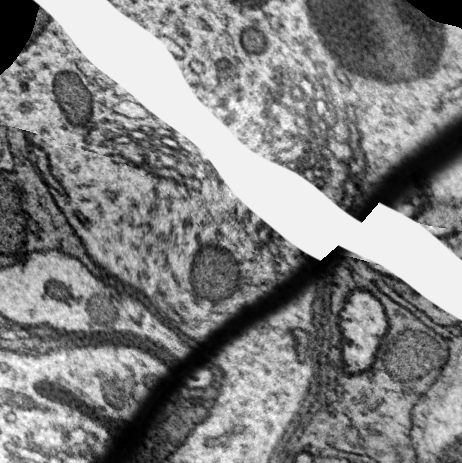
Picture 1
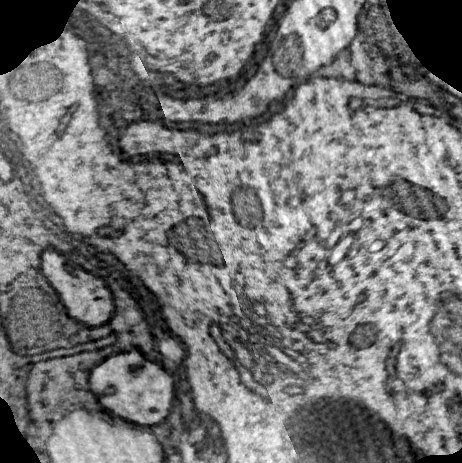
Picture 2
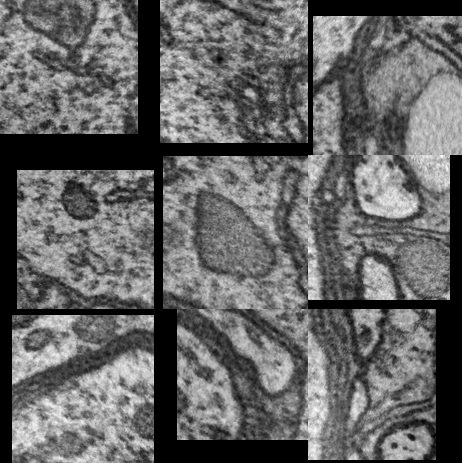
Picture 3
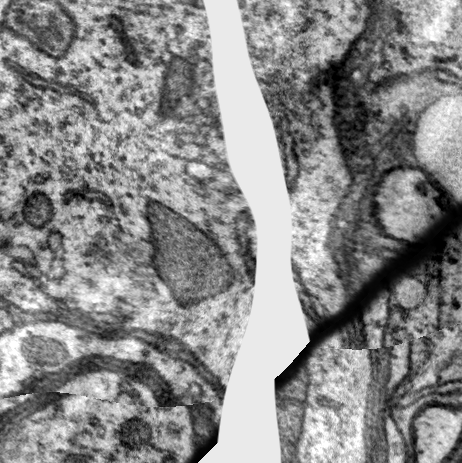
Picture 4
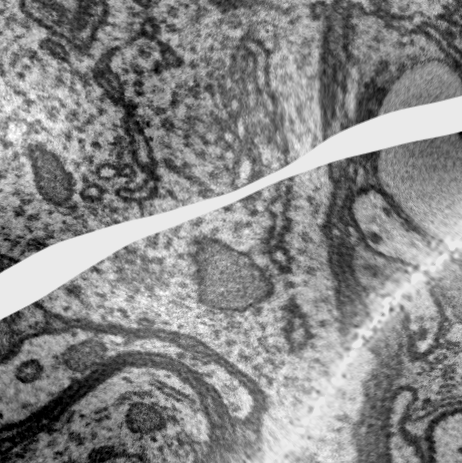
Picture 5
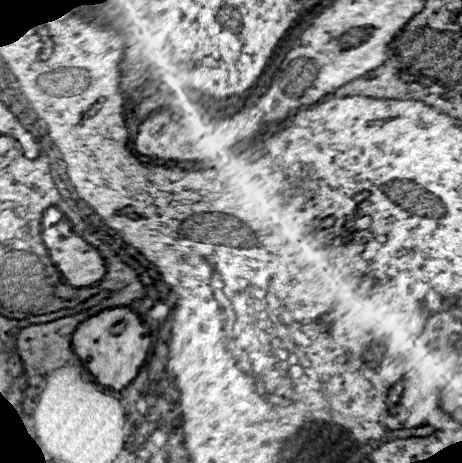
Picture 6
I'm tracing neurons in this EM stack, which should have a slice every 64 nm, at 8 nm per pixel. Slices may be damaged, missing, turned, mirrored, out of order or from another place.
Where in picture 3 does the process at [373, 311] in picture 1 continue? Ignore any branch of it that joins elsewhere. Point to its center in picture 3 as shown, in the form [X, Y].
[377, 290]

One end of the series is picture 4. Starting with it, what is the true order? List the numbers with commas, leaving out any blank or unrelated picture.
4, 3, 5, 6, 2, 1

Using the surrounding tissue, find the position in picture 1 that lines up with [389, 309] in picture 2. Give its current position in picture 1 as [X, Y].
[221, 28]

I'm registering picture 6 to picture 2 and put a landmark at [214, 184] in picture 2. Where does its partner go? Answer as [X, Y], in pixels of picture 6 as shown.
[237, 212]

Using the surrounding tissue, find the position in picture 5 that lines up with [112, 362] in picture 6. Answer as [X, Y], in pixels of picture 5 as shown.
[385, 213]

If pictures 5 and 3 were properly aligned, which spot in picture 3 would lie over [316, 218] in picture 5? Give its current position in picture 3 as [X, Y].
[313, 183]

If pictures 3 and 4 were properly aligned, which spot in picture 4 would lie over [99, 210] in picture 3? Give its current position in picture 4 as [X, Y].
[56, 212]

